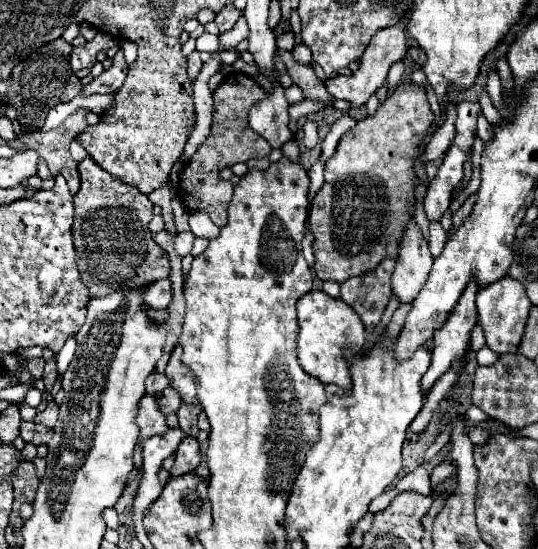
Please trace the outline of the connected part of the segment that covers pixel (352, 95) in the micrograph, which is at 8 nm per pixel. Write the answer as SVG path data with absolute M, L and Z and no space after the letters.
M400 17L398 23L394 23L394 25L386 27L386 29L380 29L380 31L372 37L370 45L366 47L366 53L362 55L362 61L360 61L360 69L358 69L352 77L348 77L348 79L344 79L344 77L326 79L326 83L324 83L326 89L328 89L336 99L346 99L346 101L352 103L352 107L362 107L362 105L368 101L368 97L374 95L376 89L384 85L390 65L396 63L396 61L402 61L404 55L406 55L406 51L408 51L408 37L406 37L404 21L406 21L406 17Z

